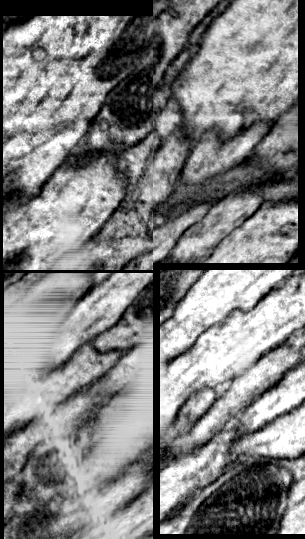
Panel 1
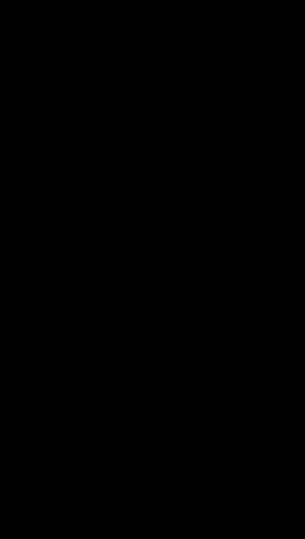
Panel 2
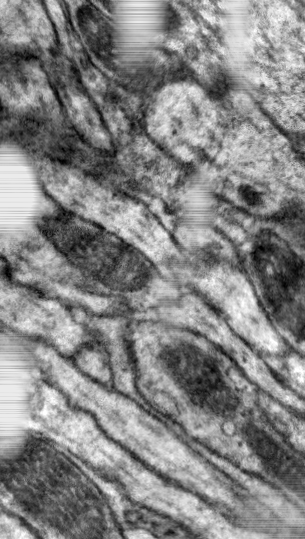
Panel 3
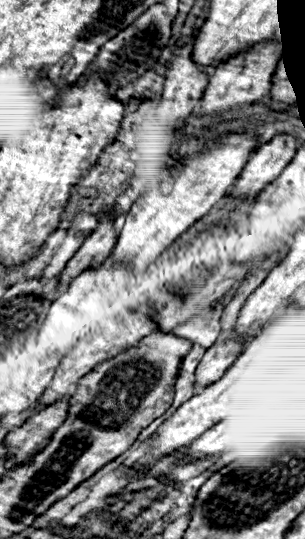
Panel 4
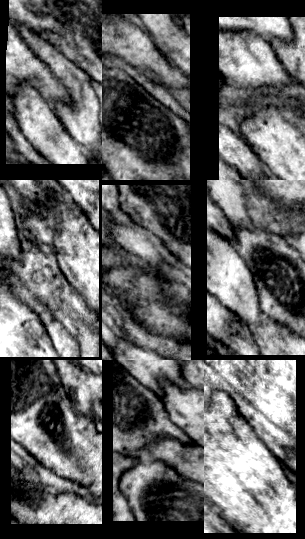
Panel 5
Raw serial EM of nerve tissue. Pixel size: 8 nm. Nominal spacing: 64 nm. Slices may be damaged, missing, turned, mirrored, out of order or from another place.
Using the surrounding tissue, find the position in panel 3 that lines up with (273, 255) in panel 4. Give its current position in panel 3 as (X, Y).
(29, 275)

